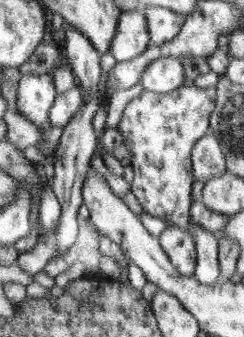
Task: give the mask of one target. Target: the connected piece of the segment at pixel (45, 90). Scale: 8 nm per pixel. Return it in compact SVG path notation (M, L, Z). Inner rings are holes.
M28 73L20 79L18 109L39 129L47 131L52 126L50 113L57 96L53 74Z

